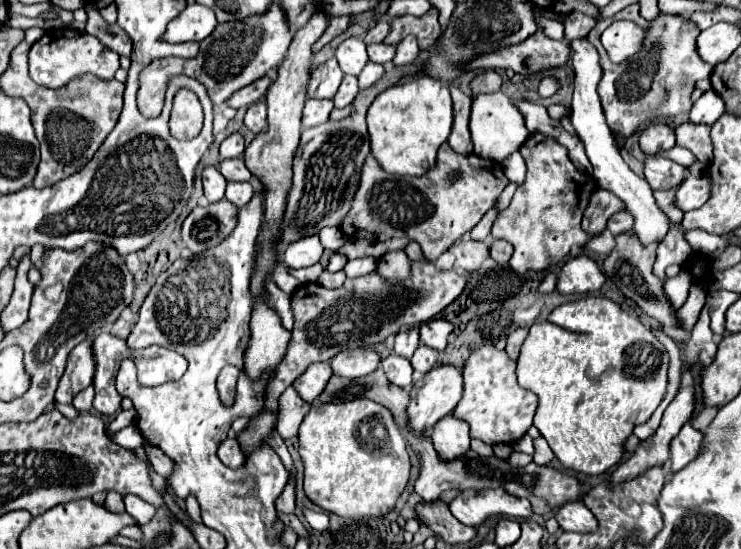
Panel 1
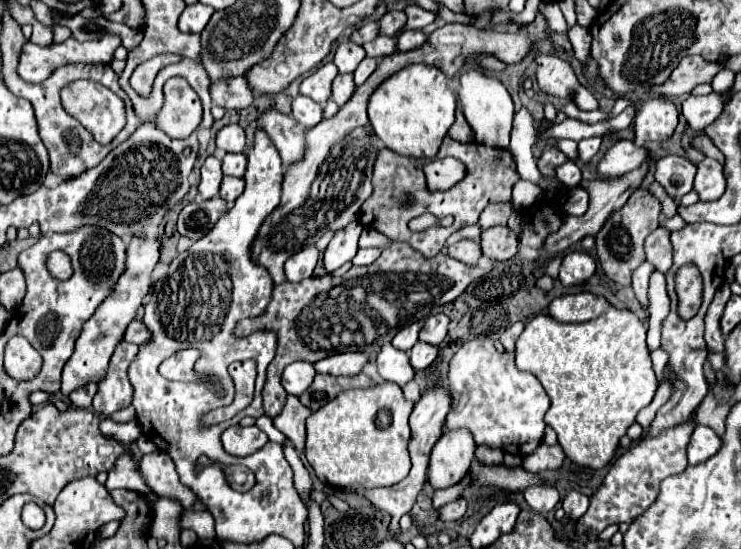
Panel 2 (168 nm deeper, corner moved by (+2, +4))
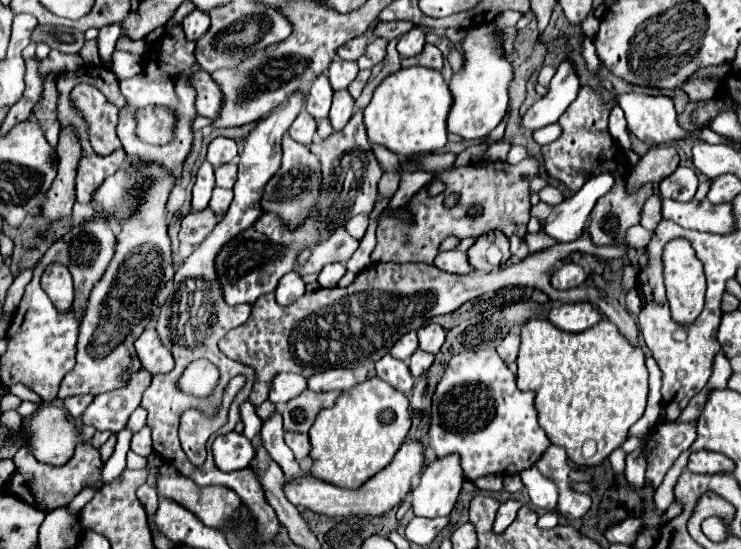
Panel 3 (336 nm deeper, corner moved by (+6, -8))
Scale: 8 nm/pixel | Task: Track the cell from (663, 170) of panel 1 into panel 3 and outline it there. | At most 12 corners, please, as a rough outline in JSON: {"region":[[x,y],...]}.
{"region":[[679,166],[661,184],[661,198],[693,200],[697,174]]}

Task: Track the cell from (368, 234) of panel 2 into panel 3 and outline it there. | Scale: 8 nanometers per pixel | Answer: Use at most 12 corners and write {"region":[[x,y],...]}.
{"region":[[337,228],[327,242],[311,250],[299,276],[319,274],[329,262],[345,264],[357,250],[345,228]]}

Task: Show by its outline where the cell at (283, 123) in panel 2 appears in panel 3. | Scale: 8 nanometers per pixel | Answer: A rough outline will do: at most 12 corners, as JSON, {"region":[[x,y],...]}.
{"region":[[283,136],[283,164],[261,210],[295,230],[321,194],[321,164]]}

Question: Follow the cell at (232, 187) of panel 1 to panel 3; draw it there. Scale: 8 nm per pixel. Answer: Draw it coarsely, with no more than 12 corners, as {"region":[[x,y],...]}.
{"region":[[215,188],[209,208],[223,216],[233,200],[231,190]]}

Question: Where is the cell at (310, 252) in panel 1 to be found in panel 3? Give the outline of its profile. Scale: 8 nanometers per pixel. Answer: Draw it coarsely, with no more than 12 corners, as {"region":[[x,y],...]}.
{"region":[[297,272],[279,280],[275,300],[293,304],[305,294],[305,282]]}

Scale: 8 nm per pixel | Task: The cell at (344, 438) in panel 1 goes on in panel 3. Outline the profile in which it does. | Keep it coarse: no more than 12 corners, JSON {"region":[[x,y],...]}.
{"region":[[391,354],[309,430],[313,476],[359,488],[411,428]]}

